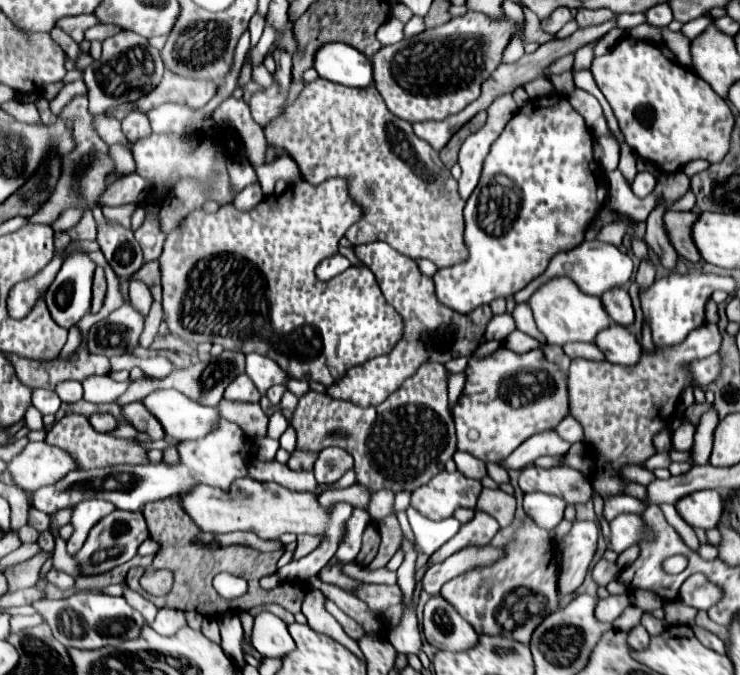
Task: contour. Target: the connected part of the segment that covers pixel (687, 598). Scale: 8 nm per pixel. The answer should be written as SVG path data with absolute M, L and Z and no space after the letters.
M703 574L689 576L679 588L679 596L677 596L679 602L693 606L697 610L709 610L721 598L723 598L723 588L709 582Z

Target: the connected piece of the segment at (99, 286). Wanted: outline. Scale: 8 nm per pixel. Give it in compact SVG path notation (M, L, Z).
M97 268L95 270L95 276L93 276L93 302L91 302L91 312L93 314L97 314L101 310L101 306L103 306L105 288L107 288L105 272L103 272L103 268Z

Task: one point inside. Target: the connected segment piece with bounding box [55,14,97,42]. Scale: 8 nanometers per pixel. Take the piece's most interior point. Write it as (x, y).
(75, 26)

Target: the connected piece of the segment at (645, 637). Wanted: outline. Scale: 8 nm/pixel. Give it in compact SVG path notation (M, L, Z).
M641 624L627 632L627 640L629 640L629 646L633 650L643 650L643 648L649 646L649 634L647 634L647 630Z

